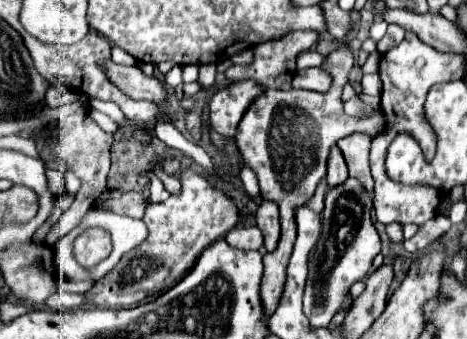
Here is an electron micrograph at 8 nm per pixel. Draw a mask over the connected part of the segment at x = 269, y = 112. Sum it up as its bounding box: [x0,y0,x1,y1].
[236,48,386,314]

